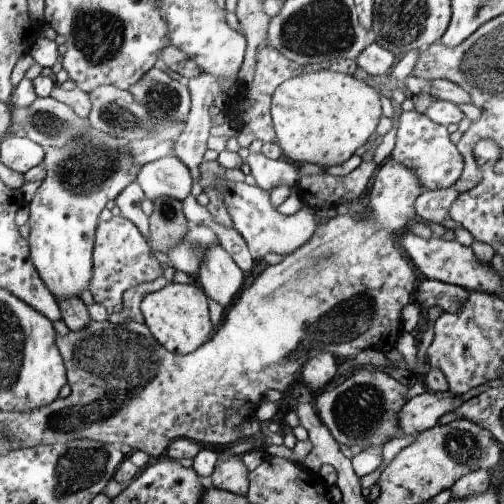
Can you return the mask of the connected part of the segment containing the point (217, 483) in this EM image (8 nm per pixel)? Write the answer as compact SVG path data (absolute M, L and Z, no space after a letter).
M241 456L220 458L216 471L207 482L215 488L244 495L249 490L249 471L243 464Z

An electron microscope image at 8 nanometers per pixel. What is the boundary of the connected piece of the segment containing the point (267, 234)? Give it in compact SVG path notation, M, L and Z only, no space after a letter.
M238 182L227 183L220 188L234 228L245 239L254 261L264 260L269 252L283 257L290 255L313 238L320 222L316 215L310 214L309 210L304 208L300 208L293 216L279 214L270 202L269 192L260 189L257 185L248 186L244 182Z

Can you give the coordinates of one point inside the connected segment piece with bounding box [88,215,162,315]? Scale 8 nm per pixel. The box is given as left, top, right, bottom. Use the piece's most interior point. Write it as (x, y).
(122, 258)

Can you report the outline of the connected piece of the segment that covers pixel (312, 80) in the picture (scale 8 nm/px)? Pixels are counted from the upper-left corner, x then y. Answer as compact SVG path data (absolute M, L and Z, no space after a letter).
M330 67L320 70L307 68L299 76L282 82L272 94L272 121L282 153L292 162L305 162L322 166L337 166L348 161L354 154L364 150L368 140L375 134L381 112L380 96L384 93L348 73Z

